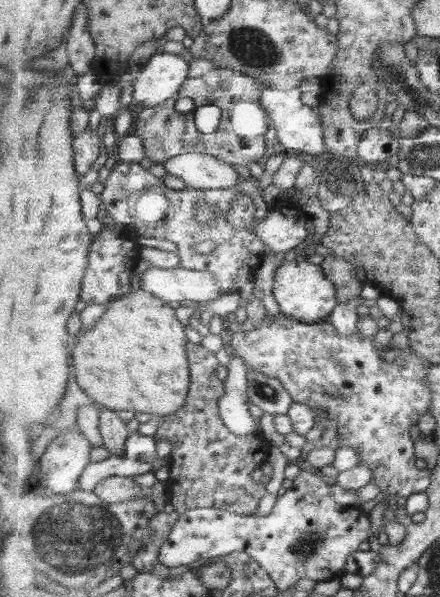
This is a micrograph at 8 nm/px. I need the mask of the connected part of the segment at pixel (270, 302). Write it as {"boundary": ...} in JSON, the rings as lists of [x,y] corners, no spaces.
{"boundary":[[[269,251],[256,271],[256,278],[252,285],[254,286],[254,297],[258,297],[263,301],[267,311],[272,313],[271,315],[281,315],[280,305],[274,294],[274,285],[276,282],[276,271],[283,262],[284,260],[279,261],[274,253]]]}

